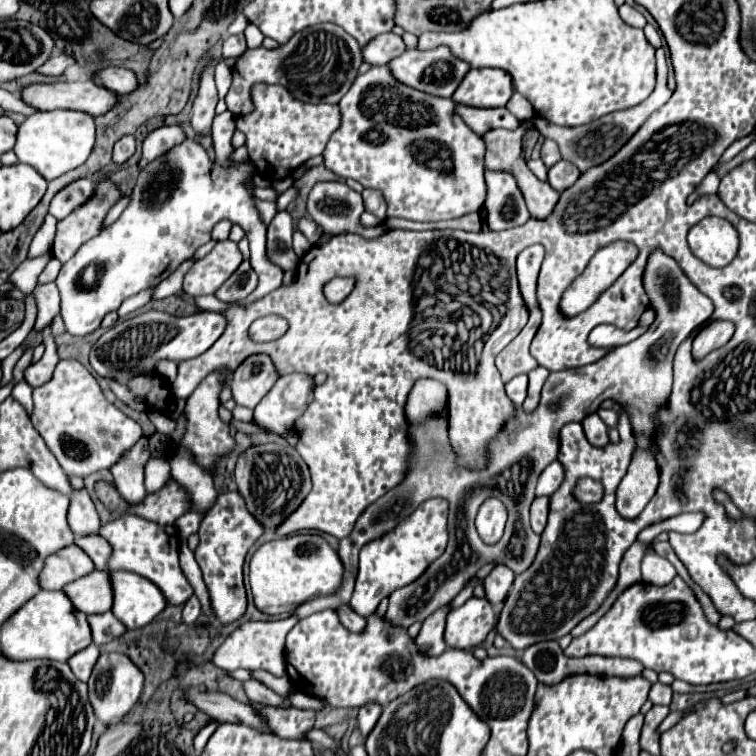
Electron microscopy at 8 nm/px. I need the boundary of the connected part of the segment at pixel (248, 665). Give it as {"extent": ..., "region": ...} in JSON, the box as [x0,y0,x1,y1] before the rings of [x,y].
{"extent":[211,615,297,677],"region":[[[291,615],[287,619],[279,619],[279,621],[249,621],[239,625],[223,643],[221,647],[215,651],[211,663],[223,671],[235,671],[235,669],[263,669],[269,671],[277,677],[285,675],[285,653],[283,653],[283,645],[285,645],[285,635],[297,625],[297,615]]]}

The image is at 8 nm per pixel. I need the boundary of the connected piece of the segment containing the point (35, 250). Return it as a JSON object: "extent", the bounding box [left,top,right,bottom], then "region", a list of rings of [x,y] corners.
{"extent":[29,215,57,257],"region":[[[47,215],[45,223],[37,231],[37,235],[33,237],[33,243],[31,243],[31,249],[29,249],[29,257],[39,257],[41,253],[51,249],[51,243],[55,239],[55,227],[57,227],[57,219],[53,215]]]}

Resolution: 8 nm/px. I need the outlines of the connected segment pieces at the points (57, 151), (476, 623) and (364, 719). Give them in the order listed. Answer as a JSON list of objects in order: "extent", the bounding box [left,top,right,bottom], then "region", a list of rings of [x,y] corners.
[{"extent":[13,109,95,181],"region":[[[55,109],[55,111],[39,111],[25,117],[25,121],[19,125],[17,143],[13,151],[21,163],[31,165],[47,181],[51,181],[83,165],[93,149],[93,143],[95,143],[95,123],[91,115],[85,115],[83,111]]]},{"extent":[445,597,495,649],"region":[[[471,597],[465,605],[447,613],[445,643],[455,649],[473,649],[483,643],[495,625],[495,613],[485,597]]]},{"extent":[357,703,381,735],"region":[[[369,703],[367,707],[359,707],[357,719],[359,719],[359,729],[363,735],[369,735],[371,727],[377,723],[379,715],[381,715],[381,707],[377,703]]]}]

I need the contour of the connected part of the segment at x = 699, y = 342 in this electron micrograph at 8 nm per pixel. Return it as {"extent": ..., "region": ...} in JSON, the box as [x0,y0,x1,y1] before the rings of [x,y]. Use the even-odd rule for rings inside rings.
{"extent":[693,321,735,359],"region":[[[711,321],[709,325],[705,325],[693,339],[693,357],[703,359],[707,353],[727,343],[733,335],[733,329],[735,327],[729,321]]]}

